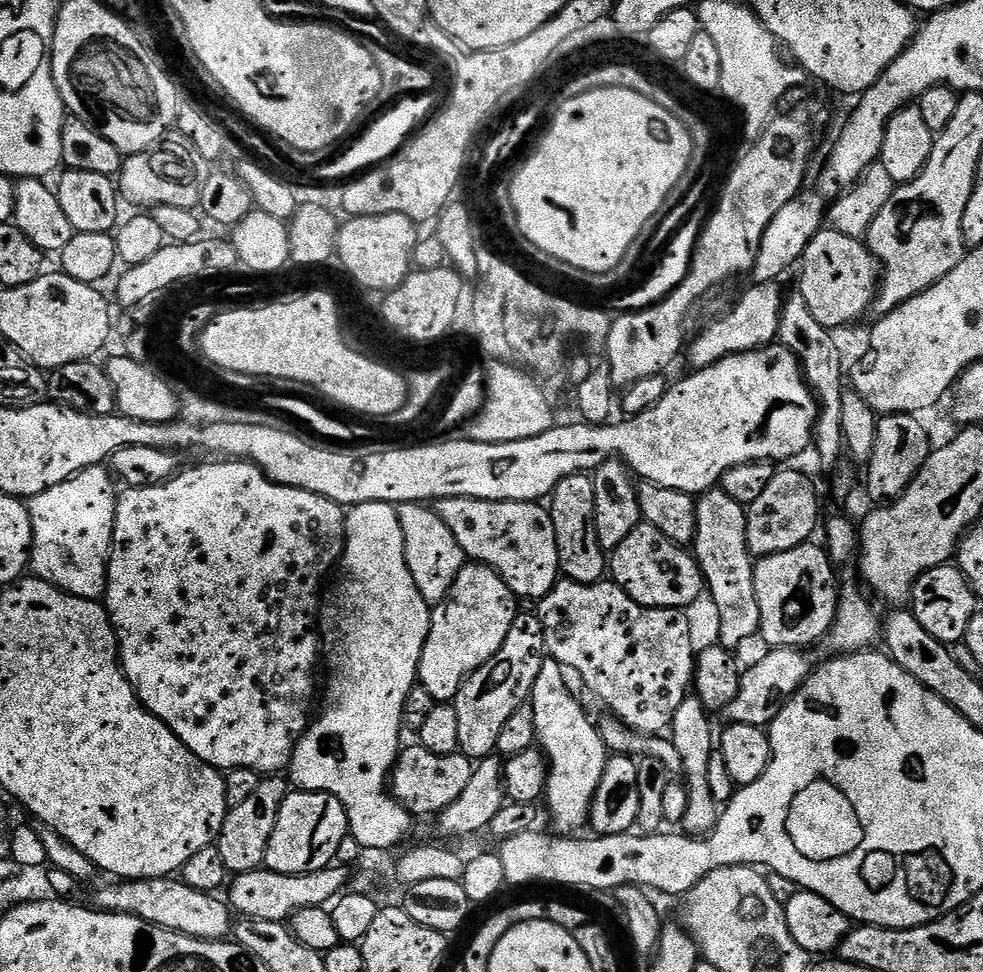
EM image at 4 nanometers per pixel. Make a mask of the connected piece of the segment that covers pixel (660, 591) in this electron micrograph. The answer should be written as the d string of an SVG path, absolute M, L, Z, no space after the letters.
M642 522L618 547L610 552L610 579L625 592L647 608L688 607L706 592L704 575L698 566L695 555L687 547L675 544L662 530L652 524Z

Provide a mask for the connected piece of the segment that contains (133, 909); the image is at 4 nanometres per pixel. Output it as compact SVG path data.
M180 878L159 880L120 880L108 882L105 888L96 892L97 909L106 912L122 912L125 916L137 916L159 928L169 928L196 940L224 940L233 931L234 912L219 895L194 890Z

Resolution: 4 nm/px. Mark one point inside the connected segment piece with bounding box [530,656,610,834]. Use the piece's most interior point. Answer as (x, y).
(576, 755)

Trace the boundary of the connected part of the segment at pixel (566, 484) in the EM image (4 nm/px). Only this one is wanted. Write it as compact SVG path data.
M581 474L562 478L551 494L550 511L554 522L554 538L558 538L561 577L579 584L597 584L605 579L606 550L598 542L592 476Z

